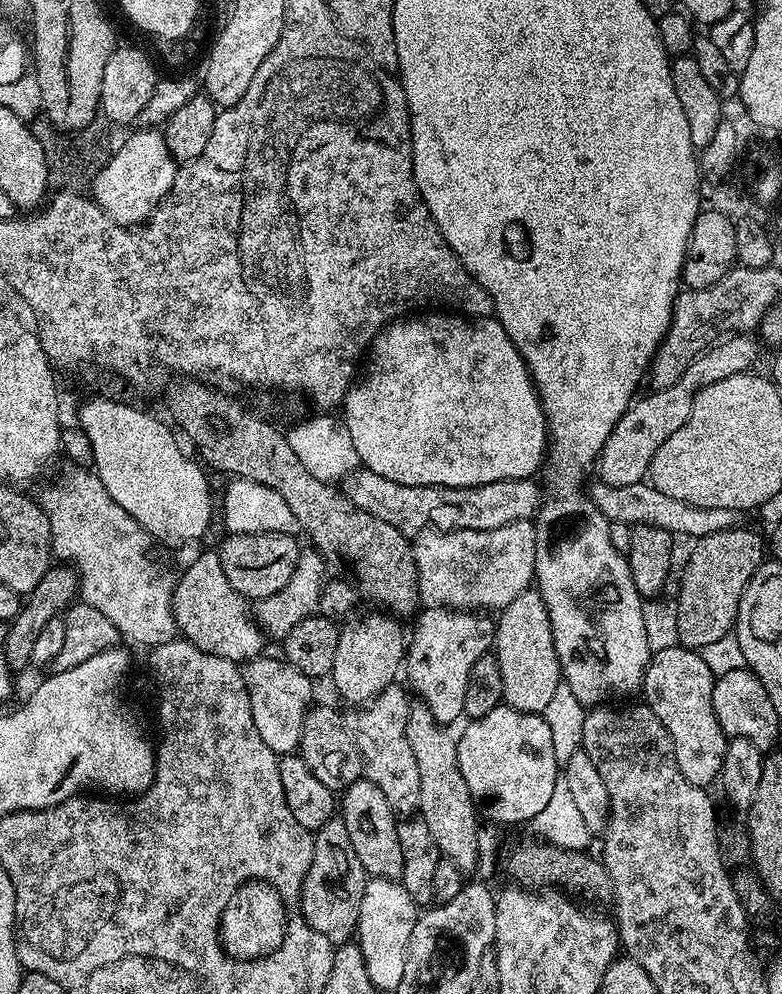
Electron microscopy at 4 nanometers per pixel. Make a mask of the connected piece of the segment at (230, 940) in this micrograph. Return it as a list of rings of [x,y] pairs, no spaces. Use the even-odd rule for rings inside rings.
[[[262,880],[240,885],[220,914],[218,939],[221,948],[234,960],[256,960],[280,947],[288,932],[290,912],[275,888]]]

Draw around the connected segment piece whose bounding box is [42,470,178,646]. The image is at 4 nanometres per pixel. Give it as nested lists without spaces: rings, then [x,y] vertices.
[[[72,471],[76,472],[69,474],[68,481],[65,484],[56,485],[50,492],[45,494],[44,500],[42,499],[42,507],[48,514],[50,534],[52,535],[51,555],[57,561],[67,562],[71,565],[78,577],[79,599],[85,604],[94,606],[94,610],[99,610],[101,614],[106,614],[106,618],[110,618],[110,622],[114,622],[114,626],[120,631],[120,635],[125,641],[128,639],[133,640],[136,644],[155,646],[177,639],[178,629],[176,627],[176,619],[174,618],[174,610],[172,609],[172,595],[176,589],[176,581],[178,579],[177,569],[172,569],[171,562],[160,553],[161,545],[158,543],[156,537],[150,535],[133,516],[126,514],[126,510],[122,510],[122,506],[118,506],[118,502],[114,502],[114,498],[110,498],[110,494],[106,494],[106,490],[102,486],[100,479],[97,478],[95,471]]]

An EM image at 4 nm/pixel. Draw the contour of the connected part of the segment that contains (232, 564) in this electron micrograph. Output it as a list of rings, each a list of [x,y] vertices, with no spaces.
[[[252,532],[248,536],[233,535],[218,548],[222,570],[226,578],[230,578],[230,586],[238,590],[238,594],[249,602],[259,602],[270,598],[270,594],[278,594],[286,582],[290,582],[290,574],[294,574],[294,566],[298,566],[301,545],[296,545],[295,535],[287,532]]]

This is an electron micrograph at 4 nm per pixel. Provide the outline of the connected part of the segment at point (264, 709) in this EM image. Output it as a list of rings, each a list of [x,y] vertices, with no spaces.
[[[268,654],[247,661],[242,671],[250,698],[250,714],[254,718],[254,727],[258,729],[262,742],[266,742],[266,746],[270,746],[270,750],[276,753],[277,757],[295,753],[300,747],[304,715],[313,703],[313,677],[302,674],[302,670],[290,666],[283,658],[271,660]]]

